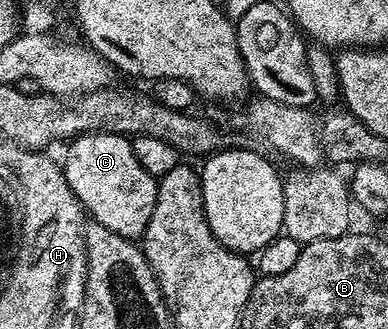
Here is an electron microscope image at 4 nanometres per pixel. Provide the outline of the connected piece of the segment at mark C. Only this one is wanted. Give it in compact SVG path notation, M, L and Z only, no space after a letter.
M91 133L77 136L67 147L70 148L64 158L66 180L89 218L112 229L112 233L120 237L141 240L156 205L158 180L149 175L140 161L136 161L130 139L124 135Z

